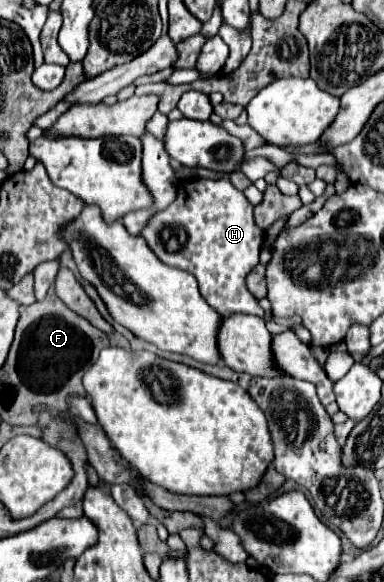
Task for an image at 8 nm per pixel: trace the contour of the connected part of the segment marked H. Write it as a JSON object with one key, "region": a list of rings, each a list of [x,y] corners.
{"region":[[[227,177],[217,181],[195,179],[195,181],[179,183],[177,199],[165,211],[153,215],[151,225],[143,229],[141,237],[147,239],[147,245],[165,265],[189,271],[193,275],[199,283],[201,295],[213,309],[219,311],[219,315],[229,317],[235,313],[249,313],[249,315],[263,317],[265,311],[257,305],[257,299],[245,287],[245,275],[259,263],[259,245],[265,233],[255,225],[253,205],[249,203],[249,199],[243,195],[243,191],[237,191]]]}

